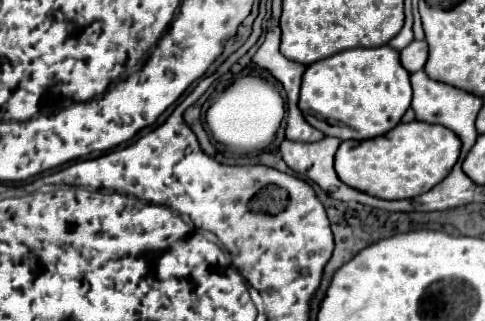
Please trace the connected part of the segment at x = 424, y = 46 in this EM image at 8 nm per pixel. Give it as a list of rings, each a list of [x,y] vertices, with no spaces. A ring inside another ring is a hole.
[[[412,41],[404,51],[400,51],[400,61],[408,73],[416,73],[424,69],[428,61],[428,43],[426,41]]]

